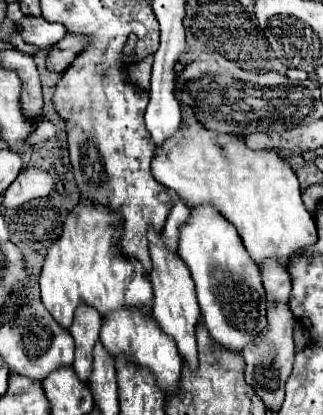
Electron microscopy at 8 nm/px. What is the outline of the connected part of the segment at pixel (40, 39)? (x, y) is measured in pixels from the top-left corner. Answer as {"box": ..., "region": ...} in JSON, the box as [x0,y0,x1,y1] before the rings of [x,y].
{"box":[18,17,66,49],"region":[[[22,17],[18,21],[18,33],[26,43],[50,49],[50,45],[56,45],[66,35],[66,29],[60,23],[46,21],[44,17]]]}

